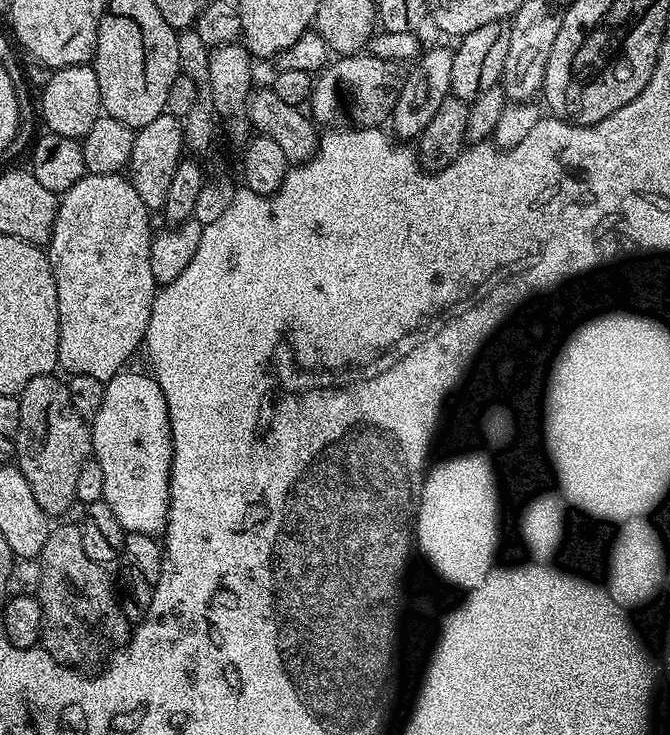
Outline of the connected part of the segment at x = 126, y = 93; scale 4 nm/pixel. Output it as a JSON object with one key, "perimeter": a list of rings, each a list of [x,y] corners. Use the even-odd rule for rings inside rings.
{"perimeter":[[[105,15],[96,30],[96,46],[90,65],[97,74],[103,115],[118,119],[122,123],[128,120],[125,125],[130,128],[132,116],[136,116],[136,120],[148,122],[148,116],[158,118],[161,115],[156,108],[152,108],[152,112],[144,112],[144,108],[148,108],[148,96],[144,96],[143,91],[145,61],[138,22],[134,22],[130,17]]]}

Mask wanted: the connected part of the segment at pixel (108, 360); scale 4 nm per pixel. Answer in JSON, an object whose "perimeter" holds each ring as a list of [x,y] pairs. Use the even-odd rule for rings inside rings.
{"perimeter":[[[86,174],[75,186],[69,188],[67,192],[63,193],[62,199],[60,200],[60,209],[58,210],[58,214],[56,215],[56,225],[54,226],[54,230],[52,231],[52,238],[50,243],[46,248],[46,255],[48,258],[48,263],[52,265],[52,273],[54,274],[54,282],[56,283],[56,293],[58,294],[58,318],[60,319],[60,337],[58,338],[58,364],[61,369],[65,368],[65,373],[71,374],[73,376],[77,376],[78,374],[90,374],[90,378],[98,378],[99,380],[103,380],[105,382],[112,379],[113,376],[116,375],[117,372],[121,371],[125,367],[124,364],[128,359],[131,358],[132,355],[136,352],[136,347],[143,345],[144,335],[148,333],[148,323],[150,322],[150,318],[152,317],[152,301],[156,298],[156,293],[158,291],[158,285],[155,282],[155,278],[151,276],[150,270],[150,254],[151,254],[151,242],[153,238],[153,233],[151,231],[148,232],[148,216],[150,216],[150,210],[147,206],[142,202],[142,198],[138,194],[138,190],[133,186],[131,179],[125,178],[123,175],[115,174],[108,176],[94,176]]]}

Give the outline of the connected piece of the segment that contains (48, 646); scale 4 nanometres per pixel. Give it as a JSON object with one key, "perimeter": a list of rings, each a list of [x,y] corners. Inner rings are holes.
{"perimeter":[[[65,522],[49,531],[46,546],[42,546],[39,562],[42,566],[42,586],[38,599],[42,606],[42,638],[40,644],[59,664],[83,669],[121,647],[129,639],[128,616],[116,597],[116,588],[108,577],[109,569],[94,562],[86,554],[84,534],[79,527]]]}

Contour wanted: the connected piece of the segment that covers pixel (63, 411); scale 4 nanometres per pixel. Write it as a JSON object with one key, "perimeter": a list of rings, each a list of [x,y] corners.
{"perimeter":[[[56,374],[39,376],[24,387],[18,397],[22,422],[14,438],[15,467],[19,468],[26,482],[30,482],[34,499],[49,518],[63,517],[70,504],[77,500],[78,474],[82,474],[82,466],[93,455],[89,421],[83,420],[78,410],[74,410],[68,385],[58,377]]]}

